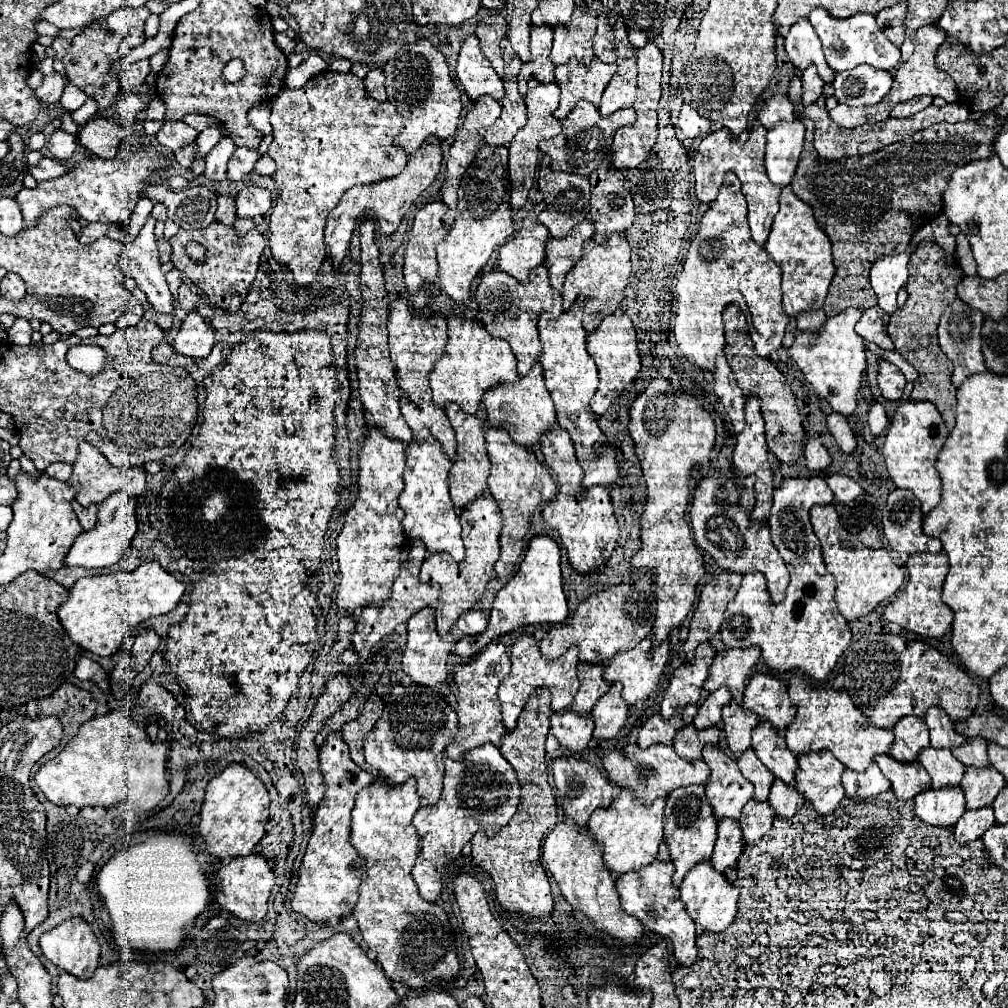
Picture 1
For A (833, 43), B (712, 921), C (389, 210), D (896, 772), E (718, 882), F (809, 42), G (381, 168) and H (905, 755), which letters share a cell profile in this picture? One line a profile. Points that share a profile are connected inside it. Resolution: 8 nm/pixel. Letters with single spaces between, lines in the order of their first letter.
A
B E
C
D
F
G
H

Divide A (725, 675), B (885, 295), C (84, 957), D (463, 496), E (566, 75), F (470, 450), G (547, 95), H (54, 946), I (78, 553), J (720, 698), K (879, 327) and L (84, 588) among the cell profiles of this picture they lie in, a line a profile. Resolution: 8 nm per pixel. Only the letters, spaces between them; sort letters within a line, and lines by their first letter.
A
B
C H
D F
E
G
I
J
K
L

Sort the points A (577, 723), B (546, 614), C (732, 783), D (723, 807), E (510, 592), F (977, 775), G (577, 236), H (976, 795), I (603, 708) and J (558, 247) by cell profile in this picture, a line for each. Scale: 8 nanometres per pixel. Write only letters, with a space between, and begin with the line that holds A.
A
B E
C D
F H
G J
I

